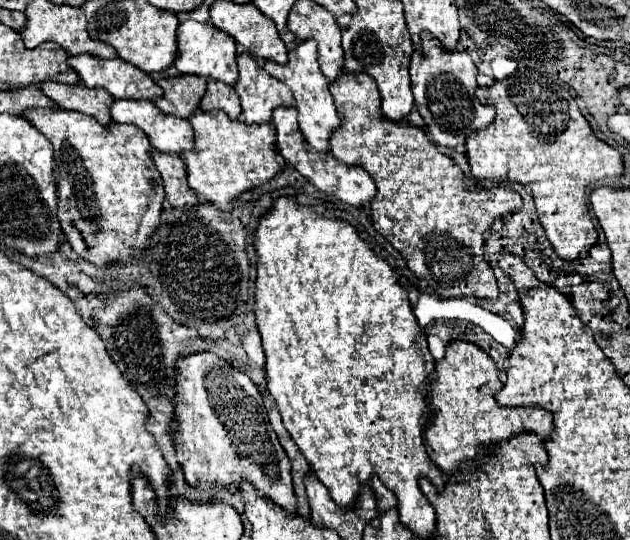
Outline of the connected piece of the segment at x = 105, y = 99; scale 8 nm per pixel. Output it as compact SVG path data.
M54 81L42 83L40 89L62 109L74 109L78 113L92 115L102 125L108 125L112 121L110 105L114 103L114 99L106 89L88 89L84 85L62 85Z

